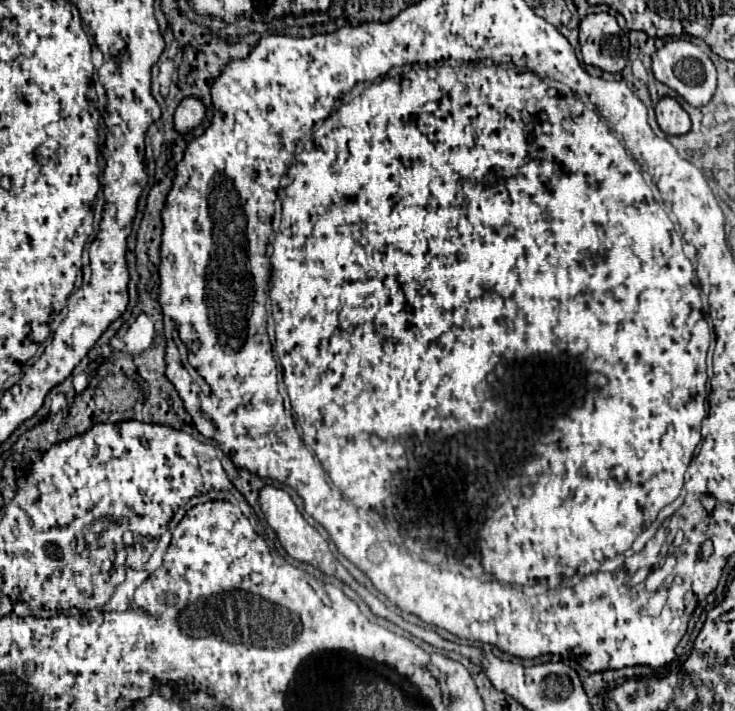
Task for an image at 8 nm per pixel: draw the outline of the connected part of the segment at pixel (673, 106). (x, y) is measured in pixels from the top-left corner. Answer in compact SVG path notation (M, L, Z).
M664 96L658 104L656 104L656 120L658 126L662 128L664 134L686 134L690 130L690 118L684 112L684 108L674 100Z

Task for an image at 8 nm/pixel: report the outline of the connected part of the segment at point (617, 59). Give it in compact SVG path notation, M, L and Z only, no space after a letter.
M590 14L580 24L580 48L584 64L602 68L604 72L620 72L628 62L628 36L610 14Z

